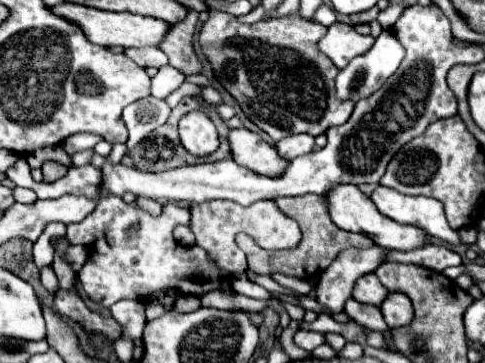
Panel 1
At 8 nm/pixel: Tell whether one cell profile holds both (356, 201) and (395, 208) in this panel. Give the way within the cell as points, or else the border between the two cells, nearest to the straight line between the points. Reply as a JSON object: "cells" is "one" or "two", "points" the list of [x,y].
{"cells":"two","points":[[370,197],[380,213],[387,215],[398,223],[415,225],[420,229],[424,229],[429,236]]}

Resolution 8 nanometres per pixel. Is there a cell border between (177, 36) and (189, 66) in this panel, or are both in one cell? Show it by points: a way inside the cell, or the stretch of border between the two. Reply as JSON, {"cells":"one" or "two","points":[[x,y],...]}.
{"cells":"one","points":[[178,53]]}

